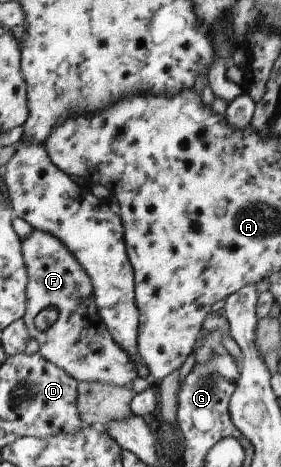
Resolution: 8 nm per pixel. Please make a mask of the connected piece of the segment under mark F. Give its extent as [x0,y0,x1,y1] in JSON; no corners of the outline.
[21,228,139,388]

